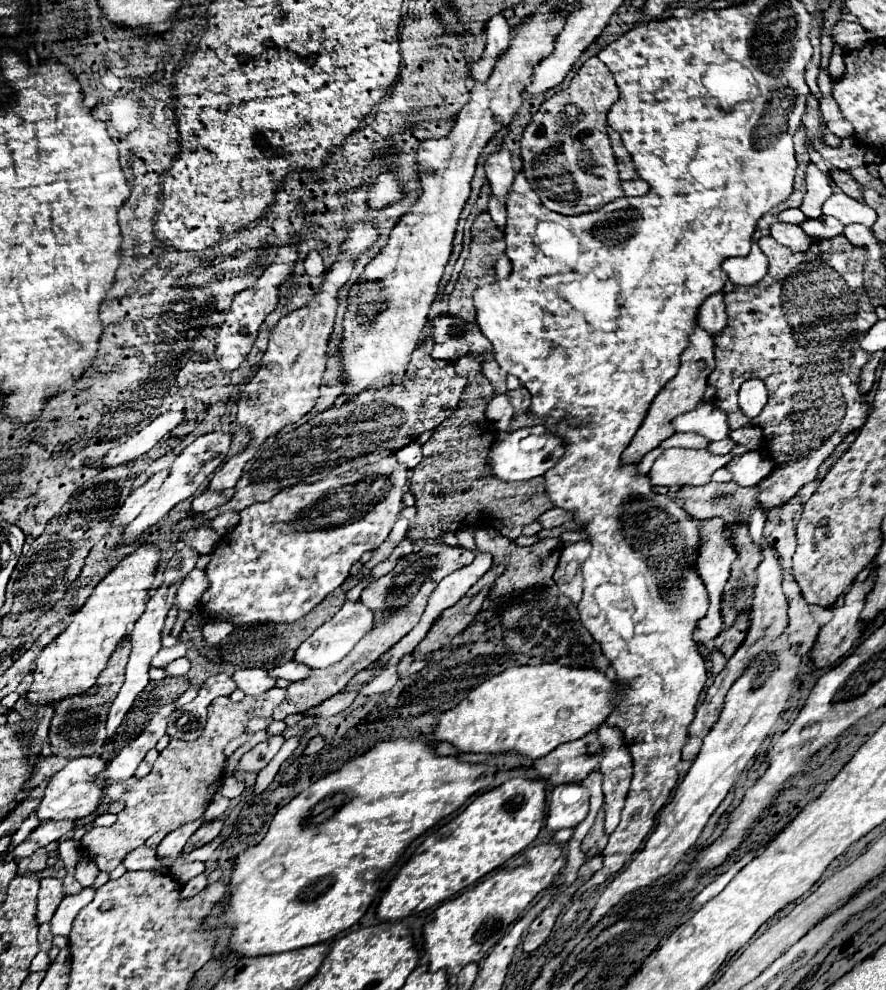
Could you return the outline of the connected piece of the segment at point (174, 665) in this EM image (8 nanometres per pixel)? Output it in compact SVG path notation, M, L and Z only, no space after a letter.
M179 658L179 660L171 662L171 664L165 668L165 672L167 672L169 676L185 676L185 674L189 672L189 668L191 668L189 660L187 660L187 658Z

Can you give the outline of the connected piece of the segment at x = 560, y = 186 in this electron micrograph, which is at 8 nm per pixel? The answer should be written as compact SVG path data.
M591 56L571 80L567 90L553 94L533 116L521 140L523 172L543 206L557 214L577 216L625 196L617 160L607 136L607 114L619 98L613 74Z

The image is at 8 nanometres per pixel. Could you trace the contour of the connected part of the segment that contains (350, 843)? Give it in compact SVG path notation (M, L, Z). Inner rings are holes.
M401 738L379 742L341 770L311 784L273 816L261 844L235 860L229 882L231 900L227 912L219 916L221 924L233 924L233 952L247 958L289 952L327 942L351 928L373 904L379 874L389 870L415 838L457 812L481 788L489 788L495 774L497 766L437 756L425 738Z

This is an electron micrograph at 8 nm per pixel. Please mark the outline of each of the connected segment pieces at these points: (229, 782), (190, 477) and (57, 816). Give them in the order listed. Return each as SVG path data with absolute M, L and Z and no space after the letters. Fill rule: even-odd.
M234 776L225 778L218 789L218 793L228 799L236 798L244 791L246 791L246 784L236 780Z
M219 432L203 434L203 436L199 436L193 444L189 444L189 446L179 454L179 458L173 462L171 474L169 474L169 478L165 480L165 484L159 488L157 498L155 498L149 506L145 506L145 510L141 512L141 516L137 516L137 518L127 526L127 532L125 532L121 538L123 538L123 540L131 540L131 538L135 538L135 536L141 536L149 526L157 524L175 504L191 498L191 496L195 494L195 490L199 488L199 484L225 462L227 452L229 452L229 446L231 446L231 434L219 434Z
M85 756L85 758L77 758L77 760L69 760L69 764L57 772L51 780L49 780L49 786L45 790L45 796L43 796L43 802L37 810L37 818L41 822L49 822L49 820L83 820L83 818L89 818L101 804L105 792L101 790L101 786L97 784L95 786L95 776L99 772L105 770L105 762L97 756Z

